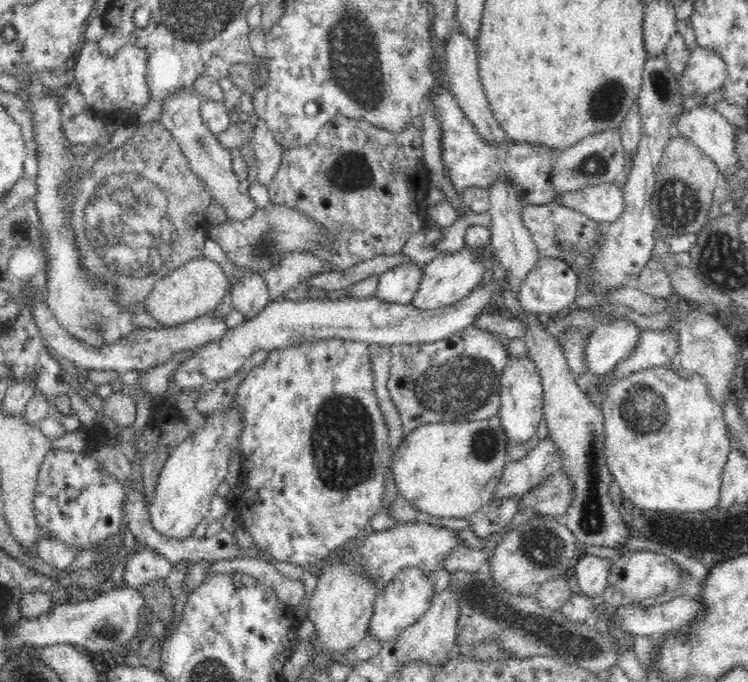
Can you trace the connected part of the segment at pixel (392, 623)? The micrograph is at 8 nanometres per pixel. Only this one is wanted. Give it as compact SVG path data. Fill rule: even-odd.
M407 569L404 573L398 574L386 588L378 592L375 598L369 634L382 644L396 638L430 608L432 597L436 594L432 586L430 575L422 573L420 569Z

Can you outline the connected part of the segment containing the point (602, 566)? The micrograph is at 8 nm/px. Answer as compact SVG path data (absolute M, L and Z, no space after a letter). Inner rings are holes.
M580 553L571 569L571 573L576 574L580 592L593 600L601 598L608 585L612 564L613 559Z

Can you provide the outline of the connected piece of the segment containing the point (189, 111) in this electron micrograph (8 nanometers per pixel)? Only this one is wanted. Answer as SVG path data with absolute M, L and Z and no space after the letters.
M180 90L163 99L162 122L166 130L169 130L180 145L182 152L188 159L190 169L204 181L206 189L211 199L218 201L222 209L226 211L228 219L244 220L252 217L255 213L256 204L249 193L243 194L238 191L240 178L233 171L233 155L230 149L224 148L215 137L215 134L204 124L201 117L201 104L204 100L200 95L196 95L192 90Z

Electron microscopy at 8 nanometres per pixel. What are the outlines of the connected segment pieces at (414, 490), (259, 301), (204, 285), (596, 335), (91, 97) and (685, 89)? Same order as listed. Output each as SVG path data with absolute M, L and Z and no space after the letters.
M497 417L462 424L422 424L414 428L402 439L389 462L398 494L409 500L425 516L430 514L434 518L465 518L474 514L493 499L494 490L508 461L505 432Z
M245 274L238 283L234 283L232 304L244 318L256 317L270 302L267 283L261 274Z
M196 257L173 271L154 286L144 309L164 327L176 327L213 312L226 296L227 277L220 265L207 257Z
M614 320L597 326L588 336L586 366L594 375L606 375L622 360L630 358L638 344L640 329L632 321Z
M96 41L84 42L78 50L75 65L75 82L86 101L88 110L101 118L115 116L122 121L134 121L138 110L148 104L150 88L147 86L148 55L146 50L136 45L124 45L114 56L102 54Z
M697 46L686 63L685 69L678 76L682 85L683 98L706 95L728 80L726 65L717 52Z

